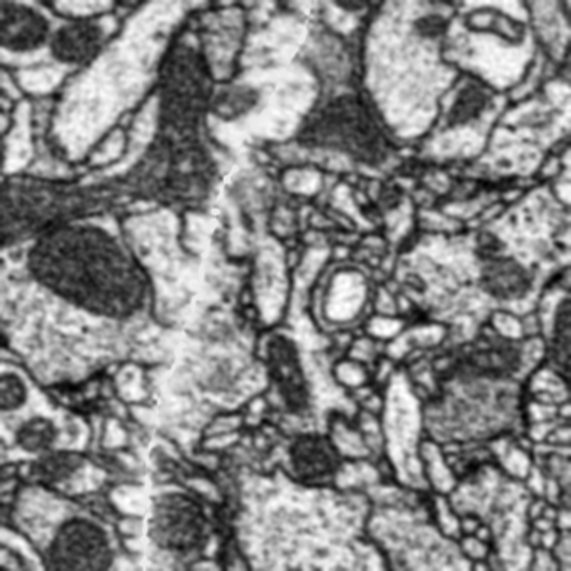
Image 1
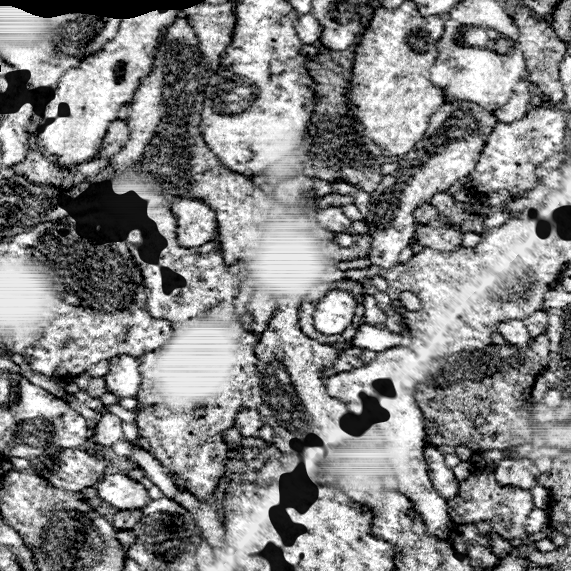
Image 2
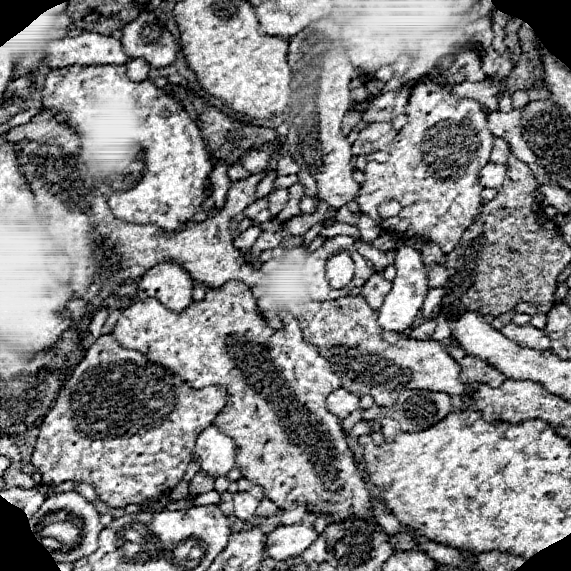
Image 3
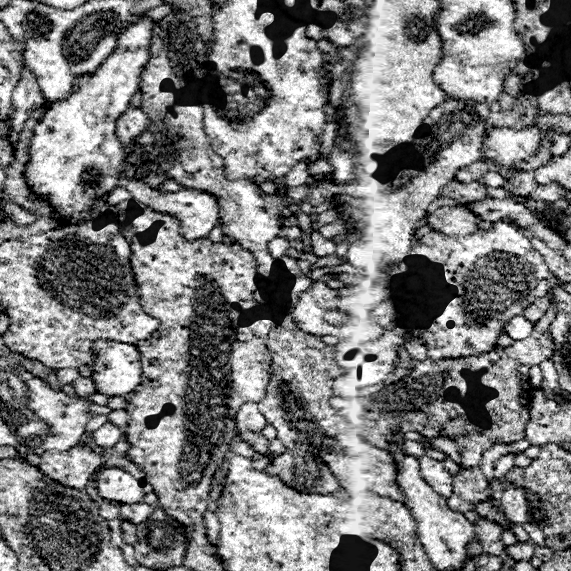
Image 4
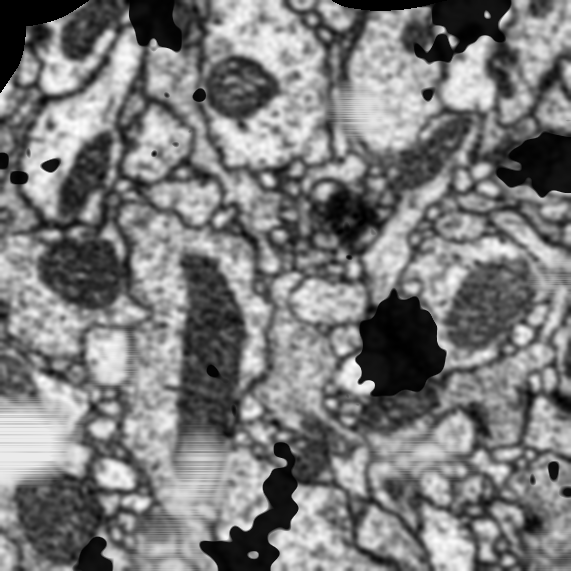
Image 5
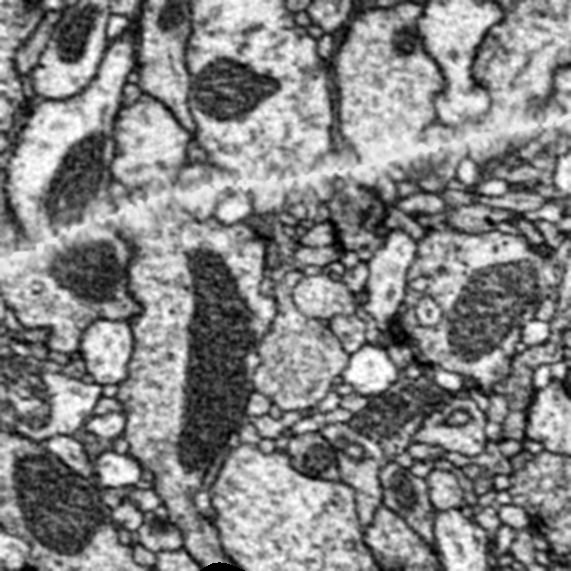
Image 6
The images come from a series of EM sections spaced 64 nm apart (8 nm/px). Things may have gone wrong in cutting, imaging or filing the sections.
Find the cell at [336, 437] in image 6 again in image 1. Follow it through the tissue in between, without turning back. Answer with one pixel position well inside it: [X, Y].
[301, 360]

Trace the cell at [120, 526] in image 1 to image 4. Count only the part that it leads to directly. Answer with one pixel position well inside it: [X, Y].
[135, 514]

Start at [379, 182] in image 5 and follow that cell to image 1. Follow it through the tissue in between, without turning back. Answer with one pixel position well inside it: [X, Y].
[169, 159]

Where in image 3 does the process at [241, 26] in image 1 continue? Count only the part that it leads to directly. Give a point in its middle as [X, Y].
[45, 127]

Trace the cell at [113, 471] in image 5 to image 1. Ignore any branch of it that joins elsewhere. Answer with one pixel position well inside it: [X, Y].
[131, 501]

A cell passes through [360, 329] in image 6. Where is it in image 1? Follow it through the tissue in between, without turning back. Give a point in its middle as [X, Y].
[362, 350]

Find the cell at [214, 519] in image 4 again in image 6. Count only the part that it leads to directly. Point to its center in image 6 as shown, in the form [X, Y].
[202, 502]

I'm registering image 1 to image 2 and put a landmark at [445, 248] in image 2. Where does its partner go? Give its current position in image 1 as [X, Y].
[453, 232]

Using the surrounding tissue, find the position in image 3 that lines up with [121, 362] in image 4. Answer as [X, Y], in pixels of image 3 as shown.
[205, 445]

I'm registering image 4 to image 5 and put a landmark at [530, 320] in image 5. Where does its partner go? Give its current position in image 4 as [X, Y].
[530, 312]

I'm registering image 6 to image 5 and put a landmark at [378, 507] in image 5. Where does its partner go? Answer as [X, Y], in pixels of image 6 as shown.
[385, 505]

